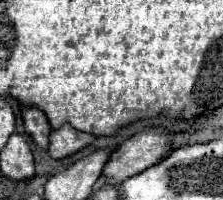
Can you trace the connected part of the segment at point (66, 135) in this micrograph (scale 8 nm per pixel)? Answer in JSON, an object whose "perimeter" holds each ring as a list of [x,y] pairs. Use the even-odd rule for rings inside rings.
{"perimeter":[[[63,125],[61,129],[51,131],[49,155],[51,155],[53,159],[63,159],[63,157],[69,157],[69,155],[85,149],[85,147],[91,145],[93,141],[95,141],[93,135],[75,131],[71,125]]]}

